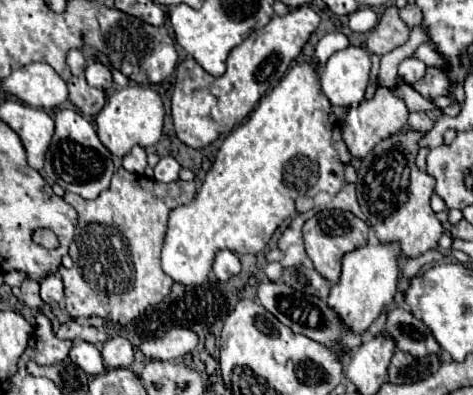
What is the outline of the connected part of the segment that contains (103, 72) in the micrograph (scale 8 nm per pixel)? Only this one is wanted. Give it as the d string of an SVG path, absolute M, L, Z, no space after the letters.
M89 63L85 67L85 79L87 79L89 85L99 87L99 89L109 89L113 85L111 71L103 63Z

